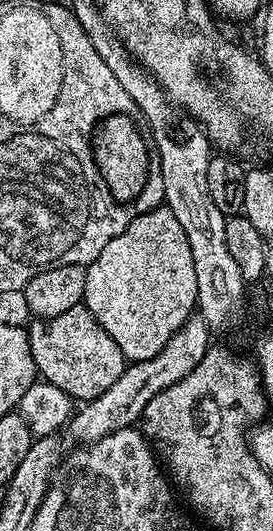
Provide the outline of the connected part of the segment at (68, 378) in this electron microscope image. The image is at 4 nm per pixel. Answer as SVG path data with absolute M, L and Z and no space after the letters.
M82 306L67 309L67 313L59 313L59 317L50 319L34 318L33 324L28 324L29 344L31 345L31 357L35 357L37 374L42 380L67 393L74 401L88 401L107 393L119 377L123 377L127 366L124 353L111 341L107 329L95 321L95 317L90 311Z

